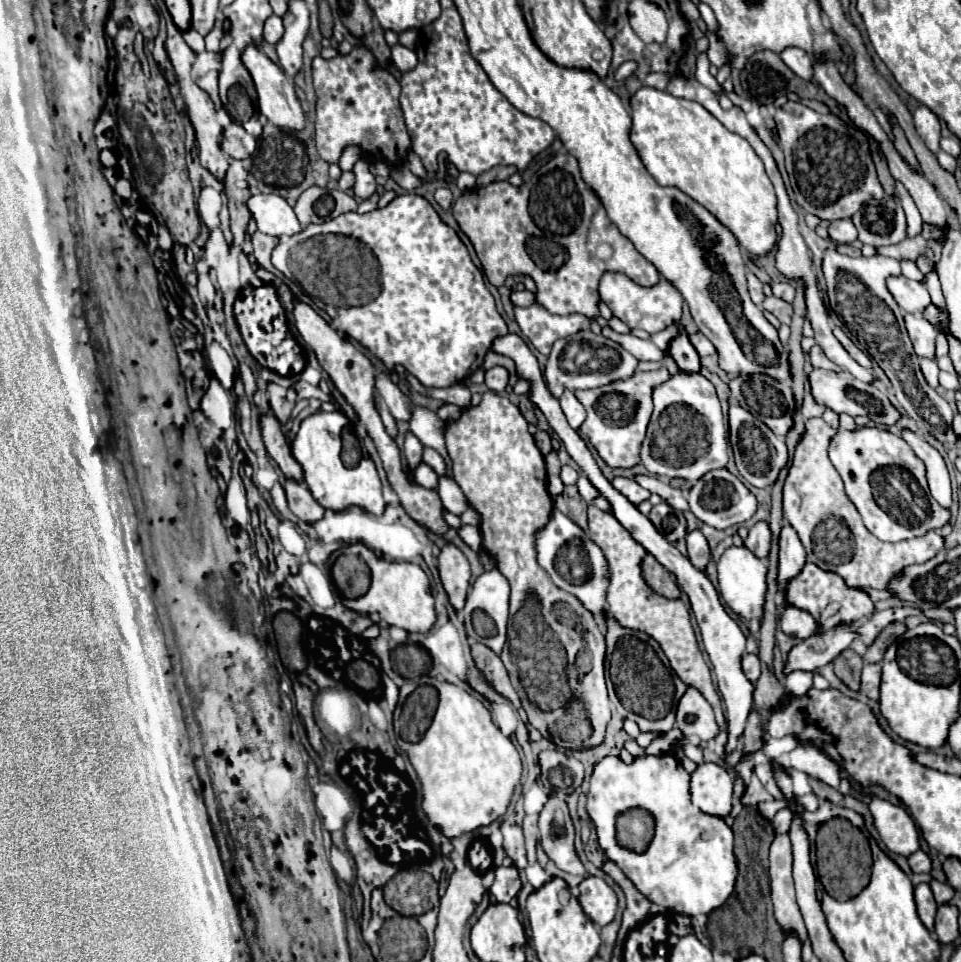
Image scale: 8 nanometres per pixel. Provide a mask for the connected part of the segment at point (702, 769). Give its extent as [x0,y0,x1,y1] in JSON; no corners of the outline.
[691,764,733,816]

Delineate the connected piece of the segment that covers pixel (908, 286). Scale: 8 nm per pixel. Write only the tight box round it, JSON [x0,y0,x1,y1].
[887,276,931,312]

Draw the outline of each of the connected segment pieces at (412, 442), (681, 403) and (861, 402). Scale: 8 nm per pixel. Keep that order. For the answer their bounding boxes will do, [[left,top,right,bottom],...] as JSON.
[[403,430,423,470],[641,372,727,482],[809,370,901,426]]

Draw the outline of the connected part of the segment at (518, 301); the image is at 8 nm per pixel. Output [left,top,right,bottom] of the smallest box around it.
[511,290,535,306]

